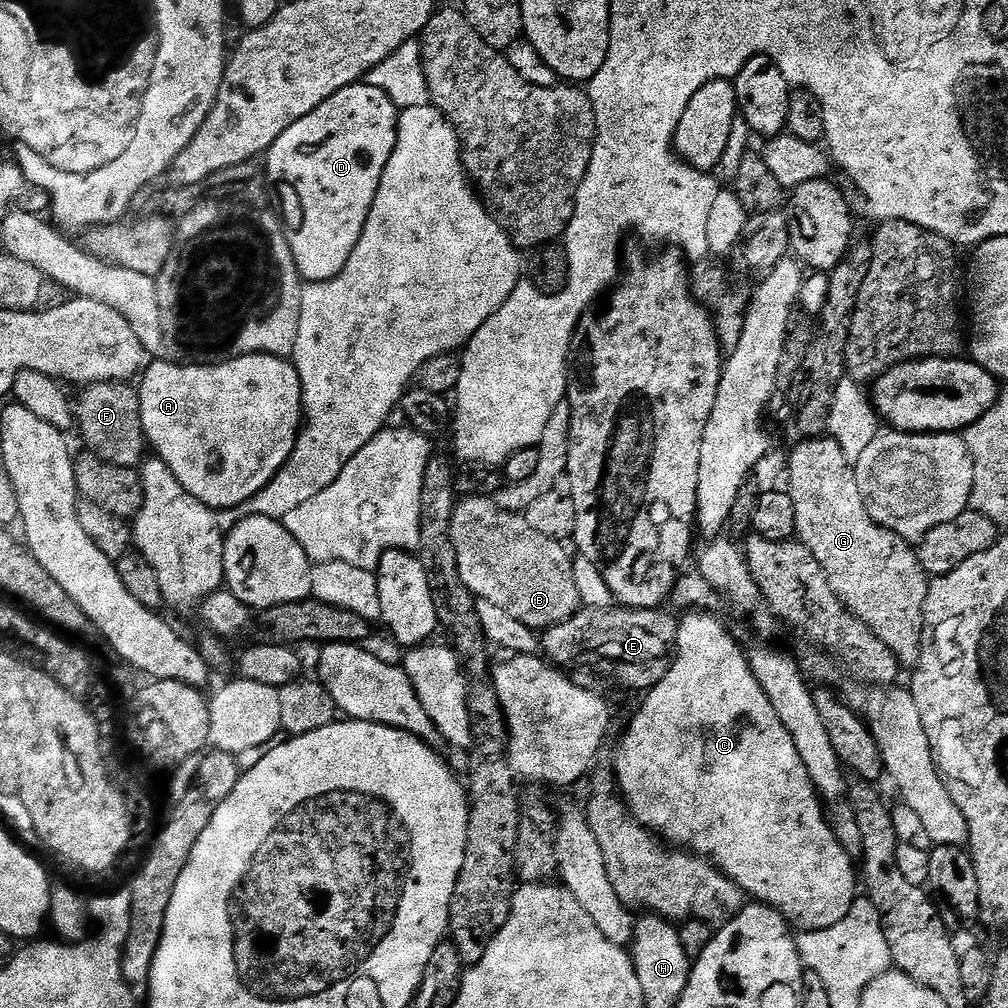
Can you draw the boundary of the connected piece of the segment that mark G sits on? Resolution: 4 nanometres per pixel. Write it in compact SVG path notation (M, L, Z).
M831 438L801 440L788 456L788 495L792 497L796 536L818 558L818 566L826 574L834 594L844 607L858 617L895 654L901 665L912 666L920 659L920 642L924 631L924 603L930 578L922 570L916 548L898 534L886 530L870 518L858 494L853 465Z

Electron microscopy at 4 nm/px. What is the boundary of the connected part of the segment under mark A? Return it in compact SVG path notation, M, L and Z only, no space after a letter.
M242 355L224 363L150 364L138 383L140 426L147 443L156 447L155 455L170 466L174 478L194 498L213 510L236 508L254 498L280 473L300 436L304 416L302 382L291 359Z

